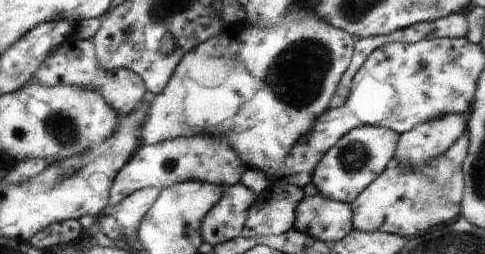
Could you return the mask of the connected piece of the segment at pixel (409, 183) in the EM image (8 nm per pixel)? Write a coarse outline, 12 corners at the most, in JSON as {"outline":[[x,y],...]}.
{"outline":[[468,133],[419,169],[393,162],[355,229],[425,234],[460,216]]}

